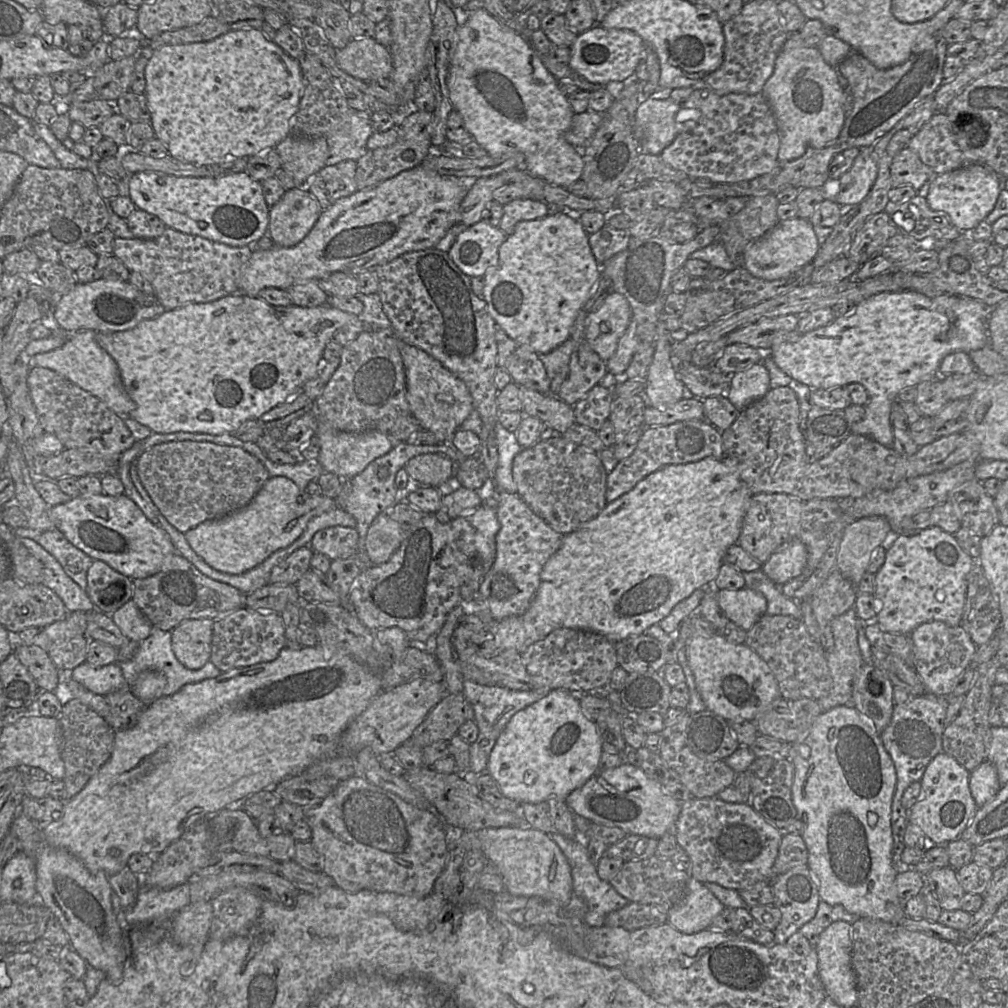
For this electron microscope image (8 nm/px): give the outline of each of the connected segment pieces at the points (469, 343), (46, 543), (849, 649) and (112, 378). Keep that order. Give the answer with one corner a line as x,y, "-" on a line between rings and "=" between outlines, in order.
435,247
404,253
388,263
377,265
374,271
379,280
377,293
395,337
424,350
466,384
473,398
474,409
479,412
483,422
479,436
483,466
488,472
488,479
493,479
498,464
495,426
499,422
500,410
497,405
499,390
495,385
494,375
498,351
495,333
499,327
489,314
486,301
473,292
471,277
456,266
448,252
=
19,527
13,532
15,537
29,538
41,545
57,559
65,573
86,591
87,572
94,559
70,543
61,531
38,531
=
851,607
835,617
830,627
834,646
826,652
826,661
832,677
832,687
828,695
816,700
822,711
845,705
852,700
852,685
857,671
863,664
857,643
857,615
=
78,330
68,335
65,343
52,351
36,354
29,359
30,367
51,369
80,388
103,401
122,418
129,417
135,402
126,392
114,359
96,342
94,330

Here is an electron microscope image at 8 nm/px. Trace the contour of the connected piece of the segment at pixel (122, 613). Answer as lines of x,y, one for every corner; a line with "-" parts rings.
132,599
113,612
111,617
121,632
130,640
140,642
146,639
153,629
153,625

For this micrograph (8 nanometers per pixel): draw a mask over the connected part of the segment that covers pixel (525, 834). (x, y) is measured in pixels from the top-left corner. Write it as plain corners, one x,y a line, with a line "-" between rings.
444,822
447,844
450,847
459,846
465,851
481,849
488,862
492,862
499,869
505,890
516,896
537,896
545,901
568,903
573,894
573,882
570,865
558,845
548,834
529,826
519,827
486,827
477,831
464,830

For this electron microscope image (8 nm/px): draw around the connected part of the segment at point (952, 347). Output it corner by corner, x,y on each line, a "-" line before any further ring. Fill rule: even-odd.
913,290
882,292
859,302
854,312
835,318
826,326
807,333
798,333
796,330
778,332
769,352
783,372
813,390
845,387
851,383
862,384
868,394
866,413
860,422
853,423
851,433
869,437
885,447
893,448
890,414
897,395
906,387
932,379
942,359
948,354
968,354
982,349
989,341
988,321
993,308
967,296
941,294
930,298

